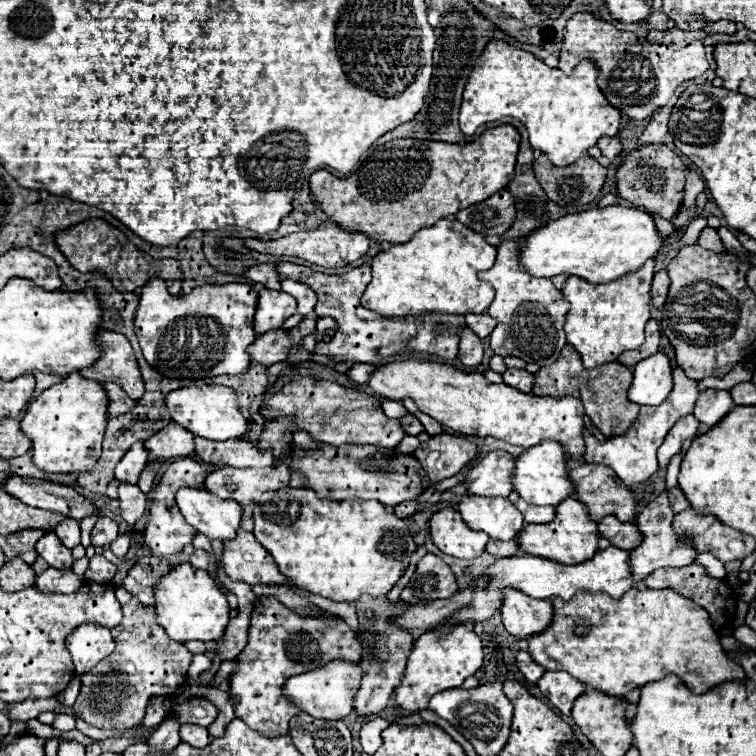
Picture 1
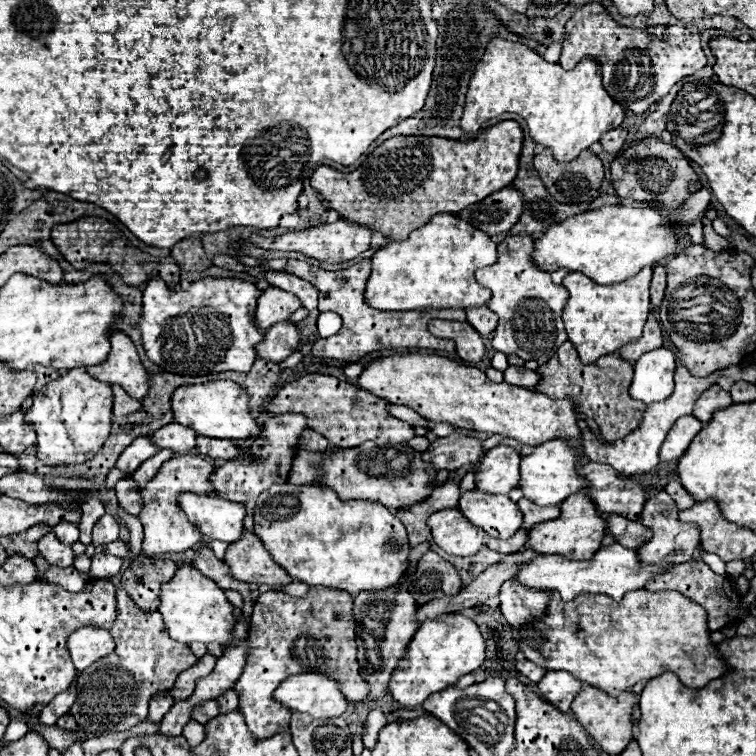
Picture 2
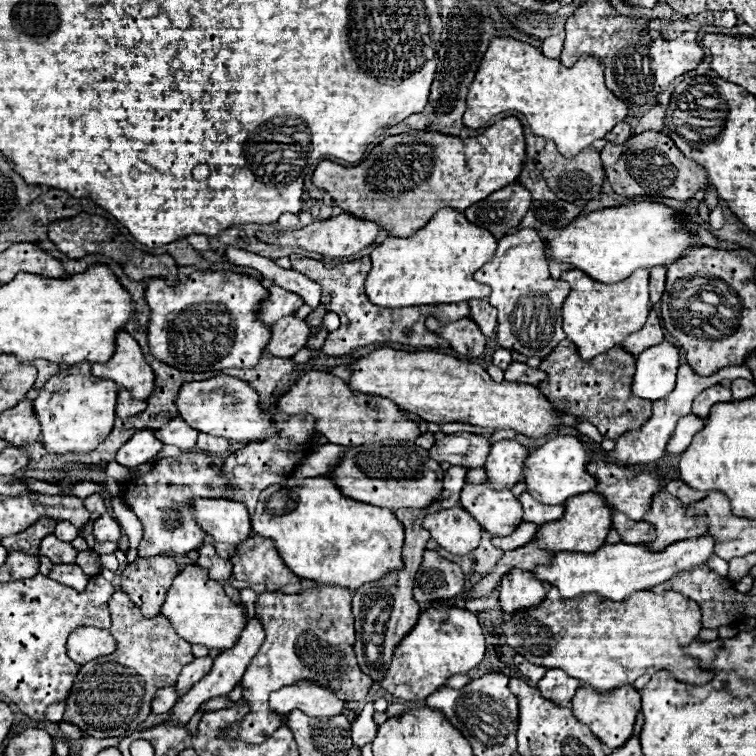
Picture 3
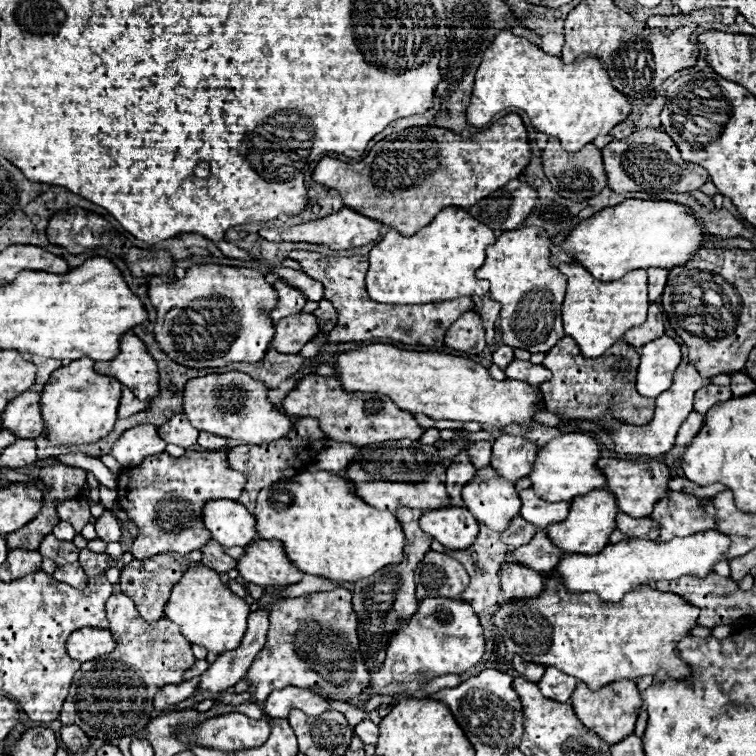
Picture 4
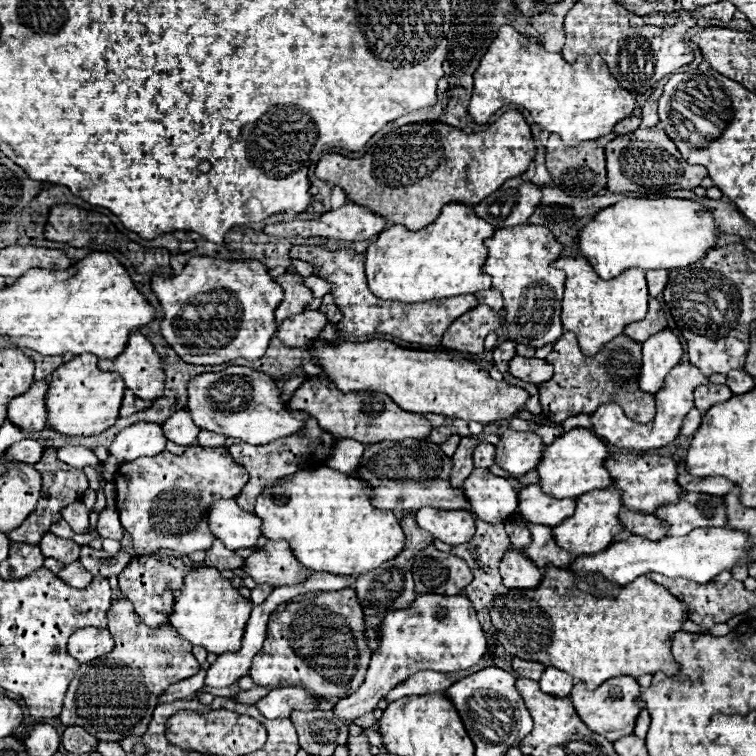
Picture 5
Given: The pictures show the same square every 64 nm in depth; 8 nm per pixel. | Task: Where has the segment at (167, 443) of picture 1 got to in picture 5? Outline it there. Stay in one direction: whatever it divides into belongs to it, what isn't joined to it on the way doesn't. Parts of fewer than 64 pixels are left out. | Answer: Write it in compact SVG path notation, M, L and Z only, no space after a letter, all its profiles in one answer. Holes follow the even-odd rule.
M178 410L162 424L164 436L180 446L192 446L198 436L198 426L194 426L190 414L186 410Z

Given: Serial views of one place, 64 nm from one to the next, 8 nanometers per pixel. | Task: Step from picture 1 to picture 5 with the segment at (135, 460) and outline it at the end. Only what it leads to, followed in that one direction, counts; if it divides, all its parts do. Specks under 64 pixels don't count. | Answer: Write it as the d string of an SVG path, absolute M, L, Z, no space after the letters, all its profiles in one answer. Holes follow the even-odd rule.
M138 422L124 428L108 448L118 464L132 462L140 456L156 456L164 450L166 438L162 438L160 424Z

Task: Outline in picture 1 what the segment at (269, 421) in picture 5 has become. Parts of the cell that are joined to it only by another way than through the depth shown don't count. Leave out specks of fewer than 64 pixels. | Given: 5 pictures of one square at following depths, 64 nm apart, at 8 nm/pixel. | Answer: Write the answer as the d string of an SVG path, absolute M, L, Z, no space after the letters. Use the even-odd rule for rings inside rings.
M226 386L180 388L176 392L170 392L164 402L166 402L166 408L170 412L172 422L180 424L184 430L192 432L194 436L200 436L206 440L224 442L228 438L240 438L240 436L244 436L246 426L248 426L244 416L238 412L236 394Z

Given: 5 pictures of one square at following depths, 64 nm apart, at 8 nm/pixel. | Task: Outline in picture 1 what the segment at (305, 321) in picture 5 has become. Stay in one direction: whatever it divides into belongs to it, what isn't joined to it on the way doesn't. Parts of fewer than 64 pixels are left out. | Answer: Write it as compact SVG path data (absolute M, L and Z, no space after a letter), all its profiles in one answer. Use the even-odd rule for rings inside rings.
M280 328L272 330L270 334L262 334L262 338L256 338L256 342L248 348L250 362L262 364L262 366L286 362L290 346L292 342L288 338L288 332L282 332Z

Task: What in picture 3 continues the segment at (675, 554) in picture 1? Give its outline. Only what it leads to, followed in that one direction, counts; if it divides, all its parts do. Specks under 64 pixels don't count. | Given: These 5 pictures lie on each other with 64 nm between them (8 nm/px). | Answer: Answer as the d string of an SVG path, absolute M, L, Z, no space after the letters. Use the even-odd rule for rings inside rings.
M660 490L652 498L650 510L642 520L656 528L656 540L650 544L650 550L654 552L660 552L674 542L700 538L708 530L708 522L704 516L688 518L686 506L682 506L678 498L674 498L666 490Z

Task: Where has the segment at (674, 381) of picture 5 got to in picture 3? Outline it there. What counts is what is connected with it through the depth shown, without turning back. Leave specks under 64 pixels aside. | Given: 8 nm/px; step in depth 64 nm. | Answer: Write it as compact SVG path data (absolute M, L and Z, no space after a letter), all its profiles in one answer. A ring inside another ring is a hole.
M682 364L678 368L678 378L676 378L676 388L672 390L670 396L654 402L652 406L652 416L646 420L646 424L638 430L632 430L632 432L626 432L626 436L622 434L618 440L616 440L616 446L614 450L610 452L604 452L602 448L592 448L592 450L598 450L600 454L600 460L604 462L614 462L616 466L624 466L624 468L632 468L632 466L646 466L646 464L652 464L656 460L660 460L664 456L664 448L674 432L674 426L678 422L678 418L682 416L688 416L692 414L692 402L694 398L708 386L714 386L714 384L720 384L722 378L728 378L728 380L736 380L736 378L746 378L746 380L752 380L752 372L746 368L746 366L728 366L724 370L718 370L714 372L712 376L698 376L690 370L690 366Z

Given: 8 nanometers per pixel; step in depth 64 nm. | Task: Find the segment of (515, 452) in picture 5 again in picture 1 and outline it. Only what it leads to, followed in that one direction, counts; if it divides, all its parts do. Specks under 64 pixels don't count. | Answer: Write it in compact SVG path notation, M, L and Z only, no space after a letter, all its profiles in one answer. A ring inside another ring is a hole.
M494 450L486 454L464 478L468 496L508 496L512 492L512 470L514 456L504 450Z

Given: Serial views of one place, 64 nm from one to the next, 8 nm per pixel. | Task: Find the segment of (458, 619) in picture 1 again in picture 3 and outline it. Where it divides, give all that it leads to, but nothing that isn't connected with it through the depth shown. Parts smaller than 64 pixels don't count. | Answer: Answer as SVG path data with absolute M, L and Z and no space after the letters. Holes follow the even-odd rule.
M700 536L698 540L674 542L662 552L650 552L648 546L622 546L620 544L604 544L594 554L568 554L558 552L552 556L548 566L536 566L532 576L542 582L556 586L562 598L576 598L580 594L600 594L610 598L612 602L624 600L628 594L638 590L648 590L664 580L670 580L680 570L690 570L692 566L706 564L708 556L714 554L714 538Z

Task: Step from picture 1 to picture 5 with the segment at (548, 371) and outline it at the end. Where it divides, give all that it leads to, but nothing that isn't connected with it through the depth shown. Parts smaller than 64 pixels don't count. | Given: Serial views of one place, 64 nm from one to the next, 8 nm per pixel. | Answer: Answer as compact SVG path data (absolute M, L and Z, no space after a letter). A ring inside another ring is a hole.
M564 332L562 338L554 344L552 352L546 356L546 362L554 366L554 376L552 380L540 384L538 392L540 392L542 412L552 422L560 424L570 416L594 414L602 404L610 404L610 402L620 404L624 414L638 424L648 424L654 418L656 412L654 396L642 394L642 390L638 390L638 374L642 364L640 344L626 338L624 334L616 336L612 342L608 342L602 348L602 352L590 358L580 352L576 336Z

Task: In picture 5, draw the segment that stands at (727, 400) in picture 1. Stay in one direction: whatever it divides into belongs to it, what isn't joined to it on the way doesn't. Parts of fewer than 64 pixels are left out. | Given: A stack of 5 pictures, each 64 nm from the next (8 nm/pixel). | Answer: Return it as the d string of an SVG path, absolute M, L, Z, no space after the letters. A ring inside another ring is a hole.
M706 384L706 386L698 386L698 390L694 390L694 402L700 412L706 412L714 404L726 402L730 398L732 398L732 392L724 384Z

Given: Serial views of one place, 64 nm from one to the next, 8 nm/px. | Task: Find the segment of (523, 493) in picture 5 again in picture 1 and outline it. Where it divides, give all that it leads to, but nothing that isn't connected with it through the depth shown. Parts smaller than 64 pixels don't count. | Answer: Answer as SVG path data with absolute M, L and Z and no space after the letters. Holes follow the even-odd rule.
M516 500L514 506L524 514L526 524L546 524L554 520L554 506L530 506L522 500Z

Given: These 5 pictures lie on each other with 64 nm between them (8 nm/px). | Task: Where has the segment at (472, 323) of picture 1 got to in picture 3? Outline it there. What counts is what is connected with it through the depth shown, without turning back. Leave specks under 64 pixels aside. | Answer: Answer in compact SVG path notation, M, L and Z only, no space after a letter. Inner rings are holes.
M470 300L470 318L478 324L484 336L492 336L496 328L496 310L486 300Z

